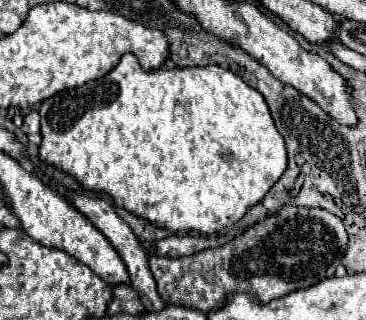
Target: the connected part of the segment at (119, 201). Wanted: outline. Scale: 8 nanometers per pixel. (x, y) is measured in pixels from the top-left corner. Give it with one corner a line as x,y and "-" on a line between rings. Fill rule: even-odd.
126,53
120,63
104,77
96,81
88,81
82,87
56,93
54,97
42,101
40,107
42,117
42,145
40,145
40,159
46,163
52,163
64,173
70,173
84,189
96,189
108,193
116,205
152,221
158,227
166,227
170,231
198,231
202,235
216,233
224,227
234,225
244,217
244,213
260,203
266,193
272,189
272,185
280,179
280,175
286,171
286,145
282,135
278,133
274,119
268,111
268,103
264,103
264,97
260,91
246,85
238,75
222,69
222,67
178,67
178,69
158,69
152,73
142,71
138,59
132,53
-
228,151
232,155
232,161
224,161
222,153

